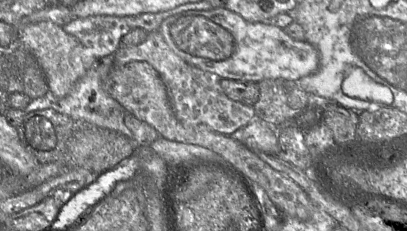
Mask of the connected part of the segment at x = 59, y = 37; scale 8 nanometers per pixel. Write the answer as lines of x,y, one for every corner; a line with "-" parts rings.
51,21
30,23
18,28
18,39
34,56
42,69
49,92
58,98
68,95
91,68
96,69
96,63
102,58
95,57
91,49
85,47
76,37
68,34
63,27

